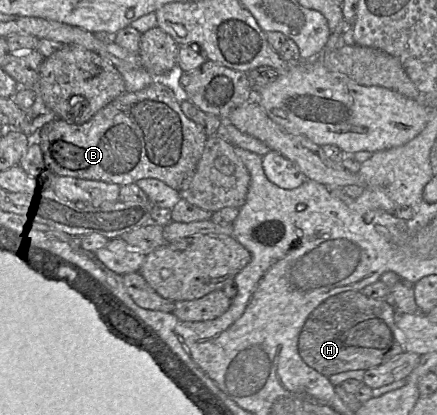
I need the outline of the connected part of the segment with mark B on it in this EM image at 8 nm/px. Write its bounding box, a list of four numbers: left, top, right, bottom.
[30,78,208,191]

